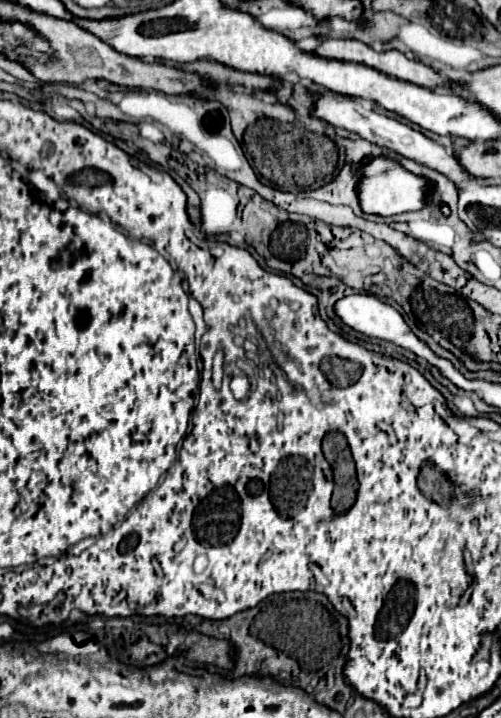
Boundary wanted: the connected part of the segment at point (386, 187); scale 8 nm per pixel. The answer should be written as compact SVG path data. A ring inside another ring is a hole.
M374 155L374 157L364 157L360 161L360 179L356 183L356 193L360 201L360 209L368 215L396 215L404 211L418 211L428 203L428 193L432 183L426 177L418 177L412 171L404 169L396 159L388 155Z

